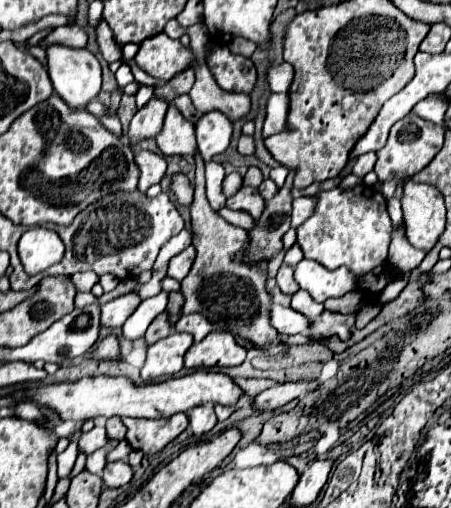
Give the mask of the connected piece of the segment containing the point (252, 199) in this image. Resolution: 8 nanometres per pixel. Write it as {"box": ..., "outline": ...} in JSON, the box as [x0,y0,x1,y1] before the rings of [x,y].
{"box":[226,185,265,220],"outline":[[[243,185],[232,198],[227,199],[226,207],[234,211],[244,210],[258,220],[265,208],[265,199],[257,189]]]}

